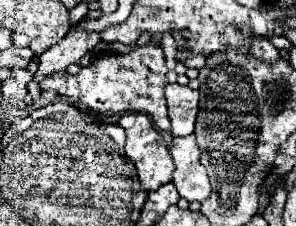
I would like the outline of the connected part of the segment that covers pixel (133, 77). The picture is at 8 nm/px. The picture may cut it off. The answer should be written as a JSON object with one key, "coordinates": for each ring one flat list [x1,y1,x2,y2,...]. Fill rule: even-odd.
{"coordinates":[[148,43,144,47,136,47,126,55,102,53,94,59,92,65,82,67,76,75,70,73,52,73,40,81,40,89,54,89,58,95,66,97,80,109,88,109,98,115,122,115,130,111,146,113,152,123,170,131,170,119,166,111,164,87,168,85,168,67,164,63,162,47]]}

